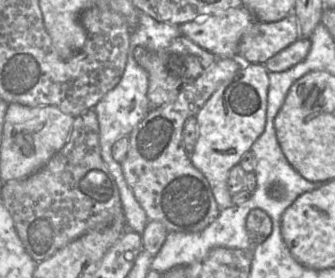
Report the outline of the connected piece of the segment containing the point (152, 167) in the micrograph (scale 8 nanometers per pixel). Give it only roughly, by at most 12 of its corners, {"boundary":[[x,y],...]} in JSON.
{"boundary":[[217,59],[150,109],[120,164],[148,219],[199,232],[221,211],[182,132],[243,64]]}

